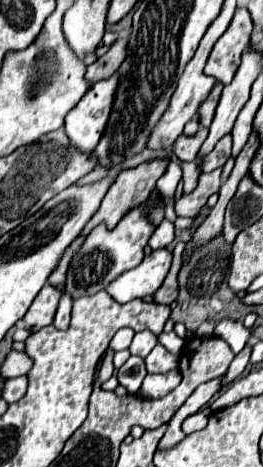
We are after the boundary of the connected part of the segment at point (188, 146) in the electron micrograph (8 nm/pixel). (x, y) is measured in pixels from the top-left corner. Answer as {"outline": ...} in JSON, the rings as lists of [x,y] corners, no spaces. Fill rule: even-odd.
{"outline":[[[199,128],[199,132],[195,136],[181,136],[175,144],[173,144],[173,154],[181,160],[181,162],[193,162],[197,158],[197,152],[203,144],[203,140],[207,138],[207,128]]]}

